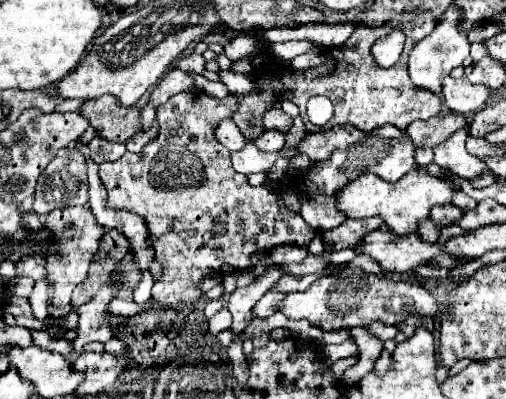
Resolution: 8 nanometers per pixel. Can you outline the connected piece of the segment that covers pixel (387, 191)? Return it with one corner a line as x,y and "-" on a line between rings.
412,170
412,174
406,174
400,178
400,182
386,182
376,174
362,174
356,178
356,182
350,182
336,194
338,208
348,218
370,218
370,216
382,216
386,226
390,230
396,230
396,234
412,234
412,230
418,230
420,220
426,220
430,216
432,206
436,204
450,204
454,196
454,188
436,176
430,176
424,170

